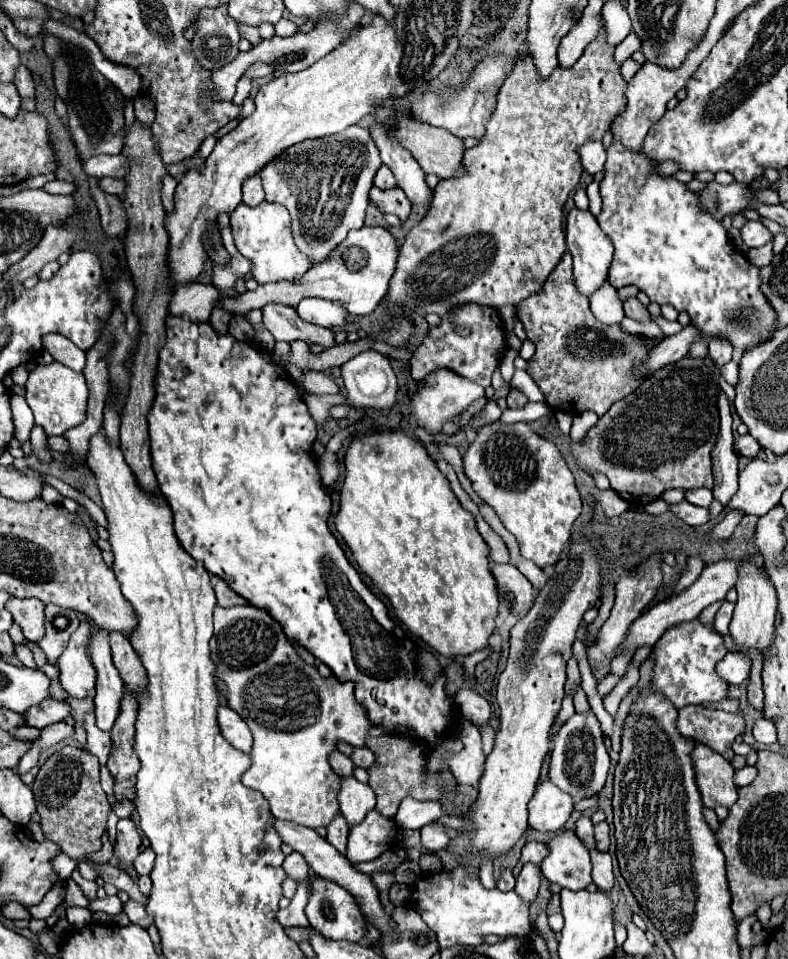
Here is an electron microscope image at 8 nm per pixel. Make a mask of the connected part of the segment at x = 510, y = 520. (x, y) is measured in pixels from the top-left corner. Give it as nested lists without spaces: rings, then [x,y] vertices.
[[[494,421],[478,429],[476,441],[464,455],[464,471],[474,491],[496,511],[502,525],[516,537],[522,557],[534,561],[540,569],[560,559],[582,503],[572,471],[554,443],[530,431],[526,423],[502,425]]]

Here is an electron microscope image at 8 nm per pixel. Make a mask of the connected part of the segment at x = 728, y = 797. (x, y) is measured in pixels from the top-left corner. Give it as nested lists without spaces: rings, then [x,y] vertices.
[[[700,743],[692,751],[692,761],[704,807],[714,809],[718,805],[724,805],[730,809],[738,799],[738,787],[734,785],[734,767],[730,761]]]

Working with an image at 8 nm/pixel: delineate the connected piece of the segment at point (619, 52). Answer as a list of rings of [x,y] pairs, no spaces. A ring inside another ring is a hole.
[[[630,33],[620,45],[616,45],[614,49],[614,61],[616,63],[624,63],[634,51],[640,49],[640,43],[638,43],[638,37],[634,33]]]

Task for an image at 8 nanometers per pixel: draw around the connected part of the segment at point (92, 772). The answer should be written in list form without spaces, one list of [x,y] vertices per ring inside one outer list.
[[[62,747],[54,755],[50,755],[40,767],[32,783],[32,791],[36,797],[38,813],[42,817],[40,825],[44,829],[46,839],[58,843],[58,847],[66,855],[78,861],[88,859],[90,853],[102,847],[102,833],[106,831],[110,805],[106,793],[100,787],[98,759],[94,759],[94,755],[90,755],[82,747]]]

